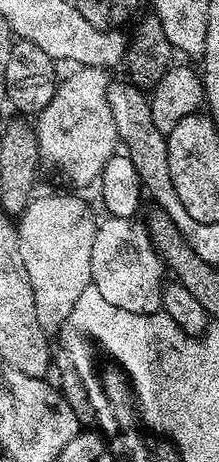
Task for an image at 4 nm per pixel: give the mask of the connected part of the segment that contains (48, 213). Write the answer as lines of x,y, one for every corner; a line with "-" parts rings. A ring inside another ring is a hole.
32,196
25,211
19,214
17,224
25,271
29,271
29,283
33,283
37,323
41,323
48,335
55,335
61,323
65,323
69,311
73,311
77,295
81,295
81,291
91,284
93,235
97,216
79,197
39,196

